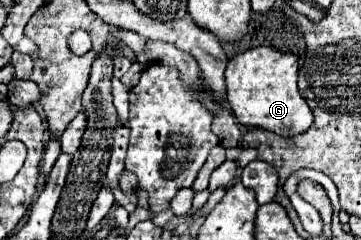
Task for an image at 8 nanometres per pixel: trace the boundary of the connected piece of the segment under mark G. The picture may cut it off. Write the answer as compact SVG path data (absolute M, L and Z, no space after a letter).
M254 47L236 55L226 67L226 101L238 123L258 127L280 137L294 137L314 121L308 103L298 91L298 59L292 53L280 53L272 47Z

